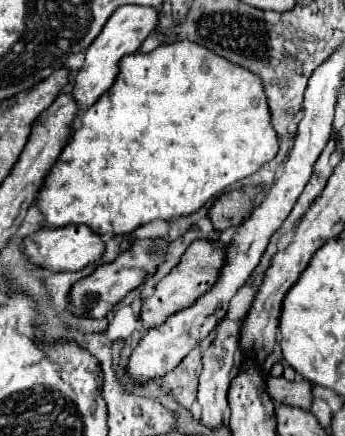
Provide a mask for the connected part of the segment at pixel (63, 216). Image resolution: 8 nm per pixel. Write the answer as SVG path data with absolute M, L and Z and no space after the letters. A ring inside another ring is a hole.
M177 41L171 45L161 45L161 47L153 49L151 53L135 53L135 55L125 55L121 59L119 77L115 79L115 83L109 87L109 91L97 103L93 103L87 111L81 113L79 129L73 131L71 141L61 151L61 157L49 169L49 173L43 181L43 187L39 189L33 205L41 211L43 219L49 225L65 227L71 223L83 223L97 235L105 235L105 233L123 235L123 233L131 233L139 225L145 225L153 219L173 219L173 217L181 217L181 215L189 215L189 213L197 211L209 199L217 197L225 187L255 173L263 163L271 161L275 157L277 149L279 149L277 133L269 121L269 107L267 107L267 97L263 93L261 79L257 75L253 75L251 71L247 71L239 65L233 65L227 59L211 53L207 47L195 45L191 41Z

